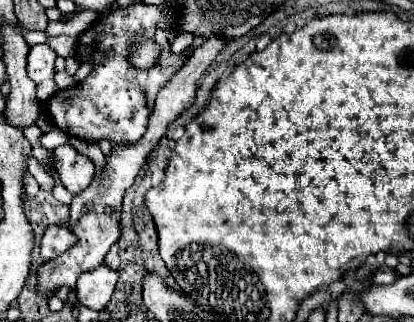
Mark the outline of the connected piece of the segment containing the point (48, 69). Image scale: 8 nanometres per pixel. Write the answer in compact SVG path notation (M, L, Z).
M36 44L30 48L28 52L28 76L40 84L38 86L38 100L44 102L46 98L50 98L50 94L56 92L56 84L52 80L54 76L54 58L56 58L56 52L48 46L48 44Z

